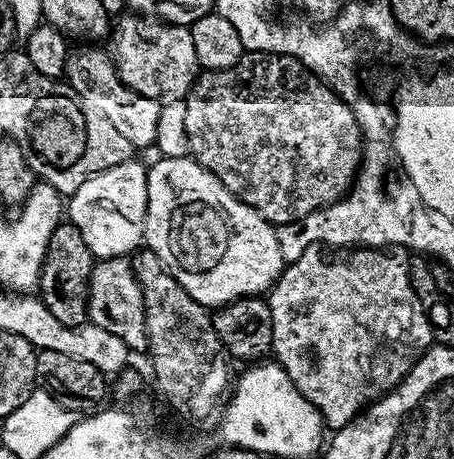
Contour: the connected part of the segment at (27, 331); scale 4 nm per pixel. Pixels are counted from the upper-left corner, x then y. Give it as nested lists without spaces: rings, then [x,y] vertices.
[[[41,301],[37,305],[21,305],[21,336],[29,340],[38,351],[42,349],[59,351],[62,355],[71,355],[71,359],[83,359],[83,363],[91,363],[92,366],[99,367],[99,371],[106,375],[120,375],[130,368],[129,349],[131,345],[130,342],[124,341],[121,335],[111,335],[111,331],[92,323],[76,325],[73,329],[67,327],[59,323],[59,319],[55,319],[55,315],[51,315],[51,311],[47,311],[47,307]]]

